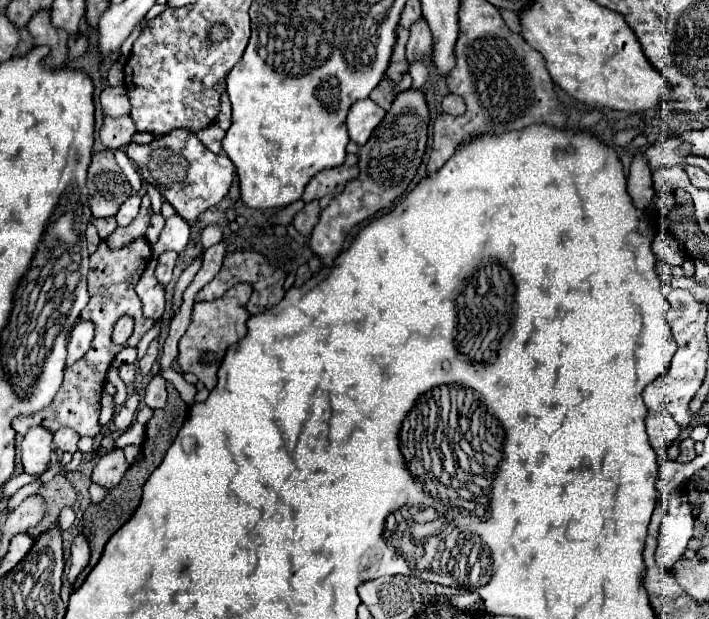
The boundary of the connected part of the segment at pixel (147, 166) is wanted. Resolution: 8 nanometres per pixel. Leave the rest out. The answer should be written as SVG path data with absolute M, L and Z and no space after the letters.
M172 130L149 144L130 143L125 152L138 167L142 180L154 184L162 196L174 206L178 216L194 224L196 218L218 204L230 190L234 180L234 164L222 154L214 154L190 132L190 130Z

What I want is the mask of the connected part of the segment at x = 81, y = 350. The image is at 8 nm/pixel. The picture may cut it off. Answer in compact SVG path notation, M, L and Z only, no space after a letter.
M78 320L70 332L70 338L68 338L66 366L74 364L76 360L80 360L88 352L92 338L94 338L94 324L90 320Z

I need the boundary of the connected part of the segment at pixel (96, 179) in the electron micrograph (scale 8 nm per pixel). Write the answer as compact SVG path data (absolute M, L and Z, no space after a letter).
M102 150L92 156L88 168L88 204L94 218L116 216L122 202L132 194L132 186L118 168L112 150Z

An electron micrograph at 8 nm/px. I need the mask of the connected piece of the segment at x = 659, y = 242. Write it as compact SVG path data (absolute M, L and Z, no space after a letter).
M656 234L652 246L656 256L670 266L680 266L686 260L682 246L670 234Z

